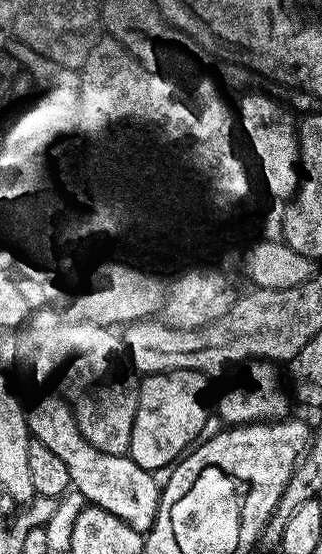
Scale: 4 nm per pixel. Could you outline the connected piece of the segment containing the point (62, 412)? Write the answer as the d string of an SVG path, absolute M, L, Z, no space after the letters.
M60 394L45 395L34 407L28 408L29 434L36 442L47 445L55 457L63 460L63 465L67 465L67 473L72 490L81 494L82 500L86 504L103 509L115 517L119 517L128 527L142 533L149 532L157 520L157 510L161 500L161 487L159 486L158 476L154 472L143 469L135 465L135 461L128 455L112 455L97 451L95 445L91 445L77 428L77 422L73 420L73 411L69 408L68 402Z

